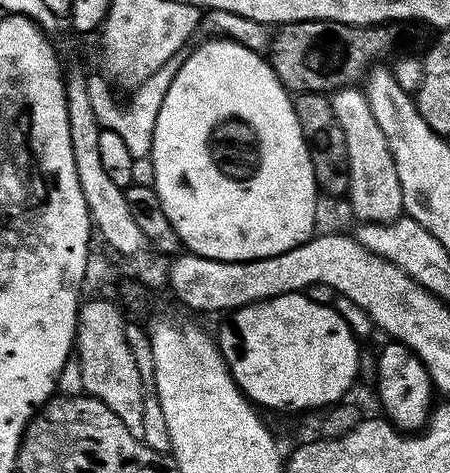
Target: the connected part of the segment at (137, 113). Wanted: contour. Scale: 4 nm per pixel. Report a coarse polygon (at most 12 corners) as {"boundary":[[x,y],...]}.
{"boundary":[[157,70],[124,105],[108,82],[87,77],[103,129],[132,159],[151,156],[153,131],[173,73]]}

